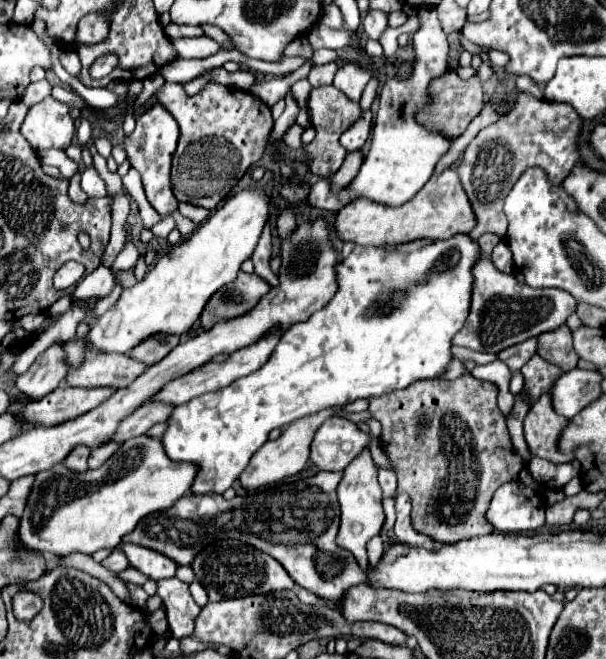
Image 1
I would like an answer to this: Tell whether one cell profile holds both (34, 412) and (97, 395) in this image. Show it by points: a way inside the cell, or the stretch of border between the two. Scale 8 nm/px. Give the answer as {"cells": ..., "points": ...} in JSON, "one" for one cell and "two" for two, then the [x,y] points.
{"cells":"one","points":[[65,413]]}

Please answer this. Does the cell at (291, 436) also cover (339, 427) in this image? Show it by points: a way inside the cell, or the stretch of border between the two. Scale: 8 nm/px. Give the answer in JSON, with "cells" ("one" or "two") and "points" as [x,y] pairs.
{"cells":"two","points":[[310,465],[309,460],[311,440],[314,440],[315,432],[320,428],[320,425],[322,425],[324,421],[327,421],[328,419],[335,417]]}

